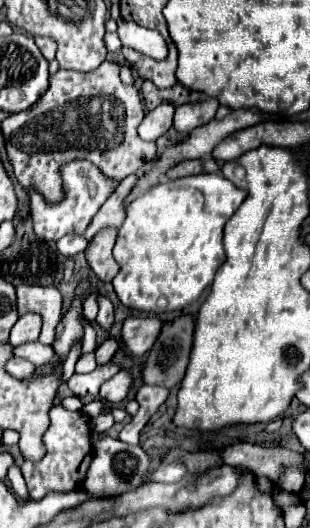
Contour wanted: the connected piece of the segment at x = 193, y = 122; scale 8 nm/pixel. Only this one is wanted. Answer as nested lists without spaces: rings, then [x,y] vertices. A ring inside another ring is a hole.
[[[208,98],[206,102],[198,102],[198,104],[176,106],[174,128],[182,136],[188,136],[188,132],[192,132],[192,128],[200,128],[200,124],[208,124],[208,120],[214,118],[216,110],[218,110],[218,102],[214,98]]]

